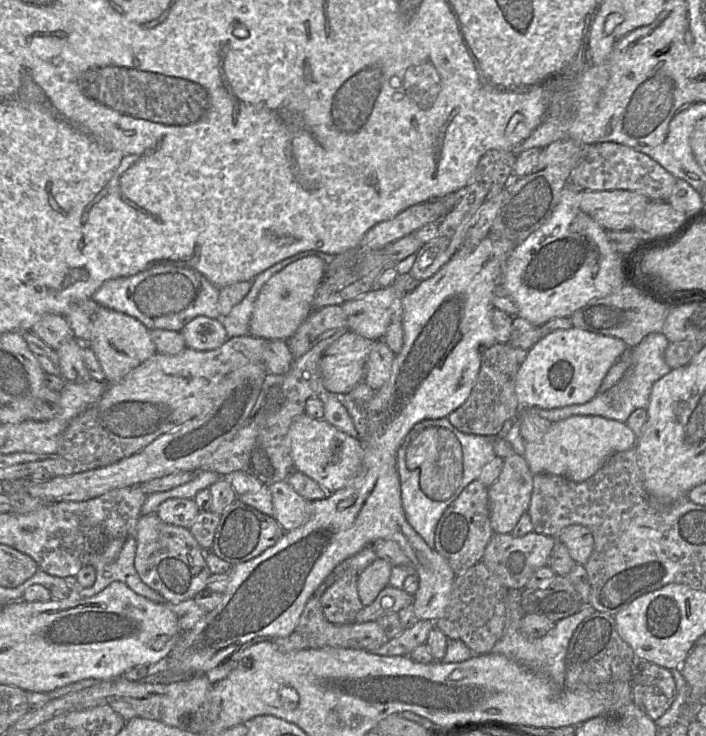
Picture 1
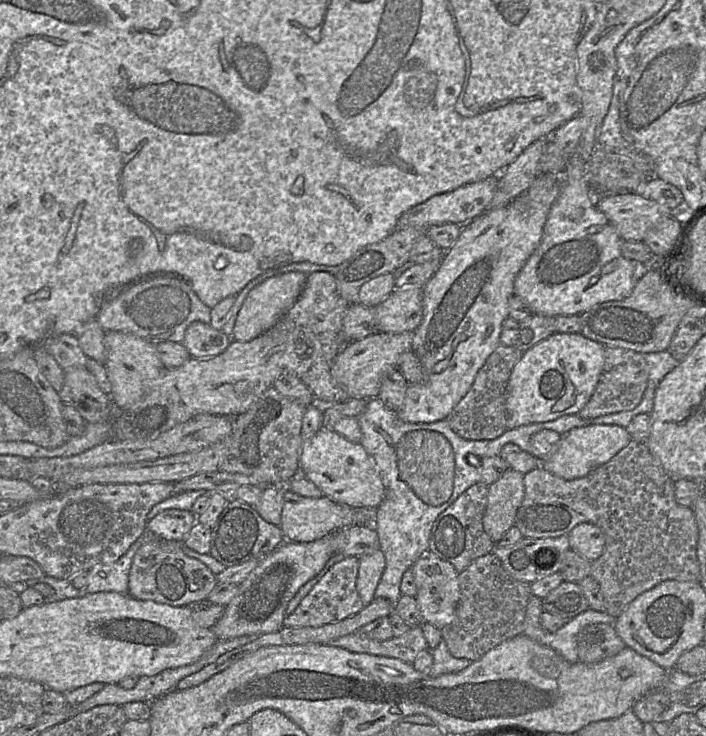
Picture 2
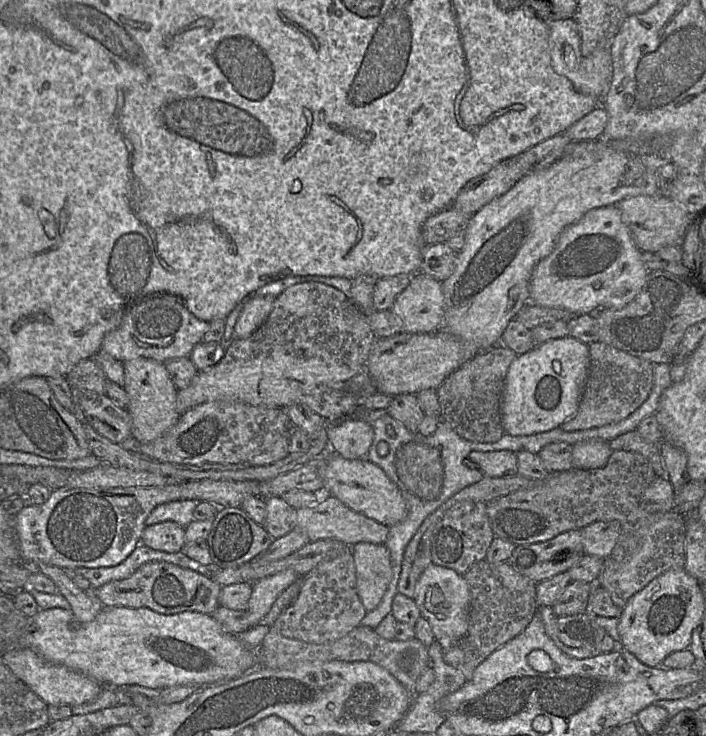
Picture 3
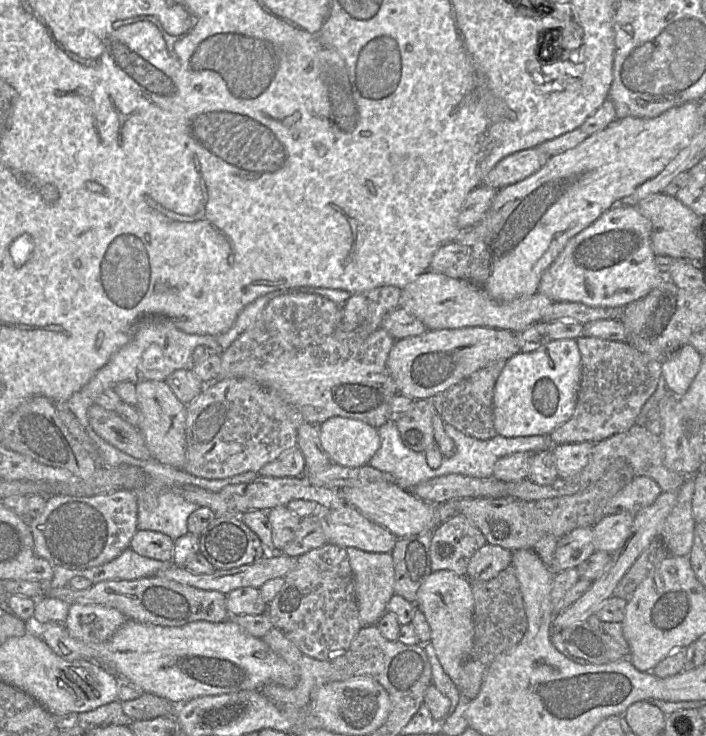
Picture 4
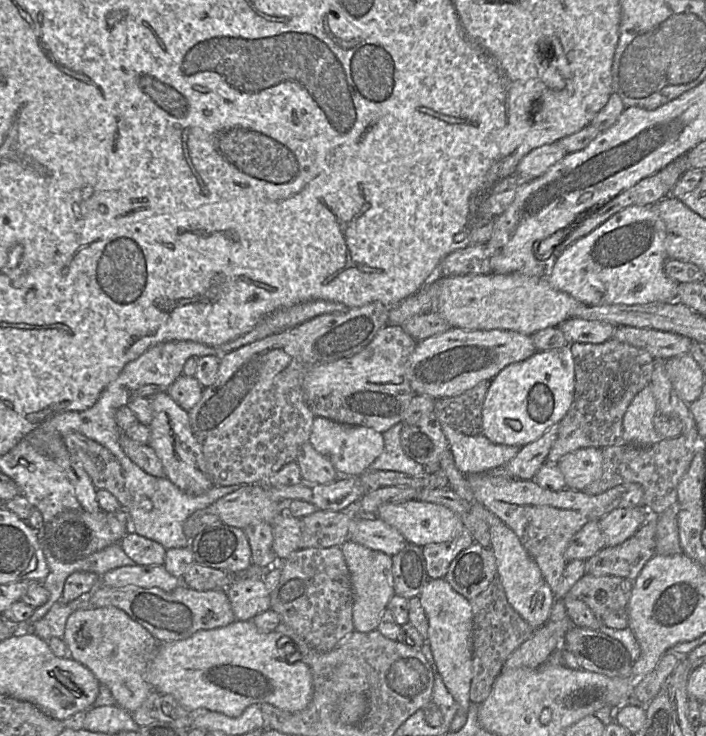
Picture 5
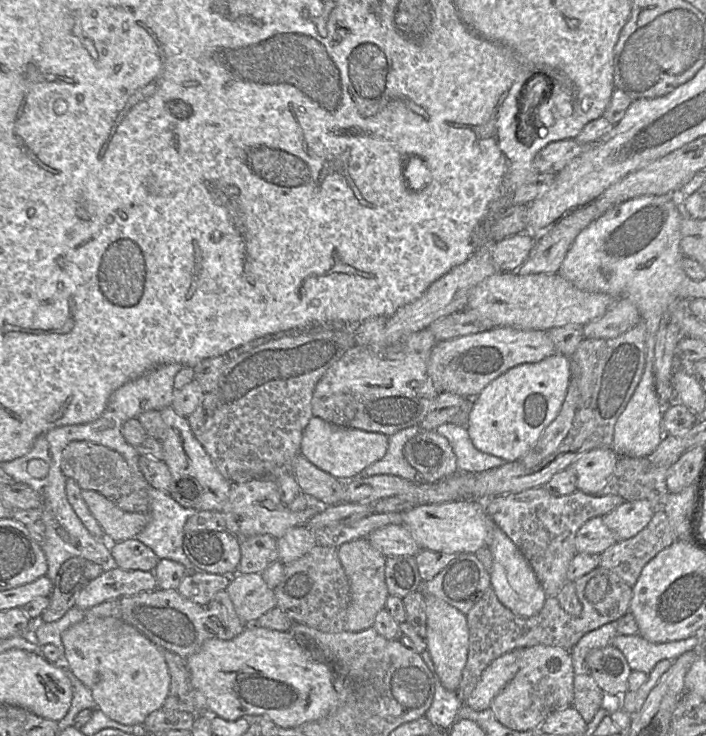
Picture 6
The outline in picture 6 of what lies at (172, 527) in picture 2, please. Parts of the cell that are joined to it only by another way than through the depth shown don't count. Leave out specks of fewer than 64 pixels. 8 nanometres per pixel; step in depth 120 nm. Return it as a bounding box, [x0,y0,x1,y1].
[107,538,160,572]

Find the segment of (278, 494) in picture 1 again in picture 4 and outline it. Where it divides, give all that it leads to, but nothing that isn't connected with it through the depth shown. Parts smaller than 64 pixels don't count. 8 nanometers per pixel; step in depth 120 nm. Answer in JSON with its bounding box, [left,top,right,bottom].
[322,505,397,553]

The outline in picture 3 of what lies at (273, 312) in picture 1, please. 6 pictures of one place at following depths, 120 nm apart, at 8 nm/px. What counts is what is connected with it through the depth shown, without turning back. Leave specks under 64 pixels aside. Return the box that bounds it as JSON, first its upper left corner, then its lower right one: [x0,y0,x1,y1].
[233,296,274,340]

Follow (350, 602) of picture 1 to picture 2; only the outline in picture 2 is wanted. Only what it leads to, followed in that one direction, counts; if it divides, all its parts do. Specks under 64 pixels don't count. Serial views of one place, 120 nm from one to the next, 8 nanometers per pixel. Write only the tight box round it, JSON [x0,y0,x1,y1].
[283,556,365,627]

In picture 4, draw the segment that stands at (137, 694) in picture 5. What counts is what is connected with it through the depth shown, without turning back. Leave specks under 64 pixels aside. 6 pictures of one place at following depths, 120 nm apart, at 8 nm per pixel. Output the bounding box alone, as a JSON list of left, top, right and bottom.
[65,604,128,644]

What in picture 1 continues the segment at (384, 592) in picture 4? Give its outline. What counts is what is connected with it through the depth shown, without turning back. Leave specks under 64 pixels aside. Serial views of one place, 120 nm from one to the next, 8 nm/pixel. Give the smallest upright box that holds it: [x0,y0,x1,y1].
[357,558,392,607]

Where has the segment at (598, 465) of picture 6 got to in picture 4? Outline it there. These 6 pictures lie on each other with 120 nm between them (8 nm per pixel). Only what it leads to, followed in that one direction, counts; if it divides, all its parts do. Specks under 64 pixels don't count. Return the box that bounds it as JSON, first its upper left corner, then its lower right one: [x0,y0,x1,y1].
[551,442,593,477]

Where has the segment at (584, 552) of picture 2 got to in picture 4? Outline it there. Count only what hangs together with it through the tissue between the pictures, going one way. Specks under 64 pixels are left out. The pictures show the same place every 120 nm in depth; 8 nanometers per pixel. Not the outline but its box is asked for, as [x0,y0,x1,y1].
[592,512,634,552]

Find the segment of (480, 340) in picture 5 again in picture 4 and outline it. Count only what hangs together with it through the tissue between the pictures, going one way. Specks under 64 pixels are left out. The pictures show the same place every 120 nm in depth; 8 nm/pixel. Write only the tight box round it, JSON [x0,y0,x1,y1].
[387,327,519,400]

